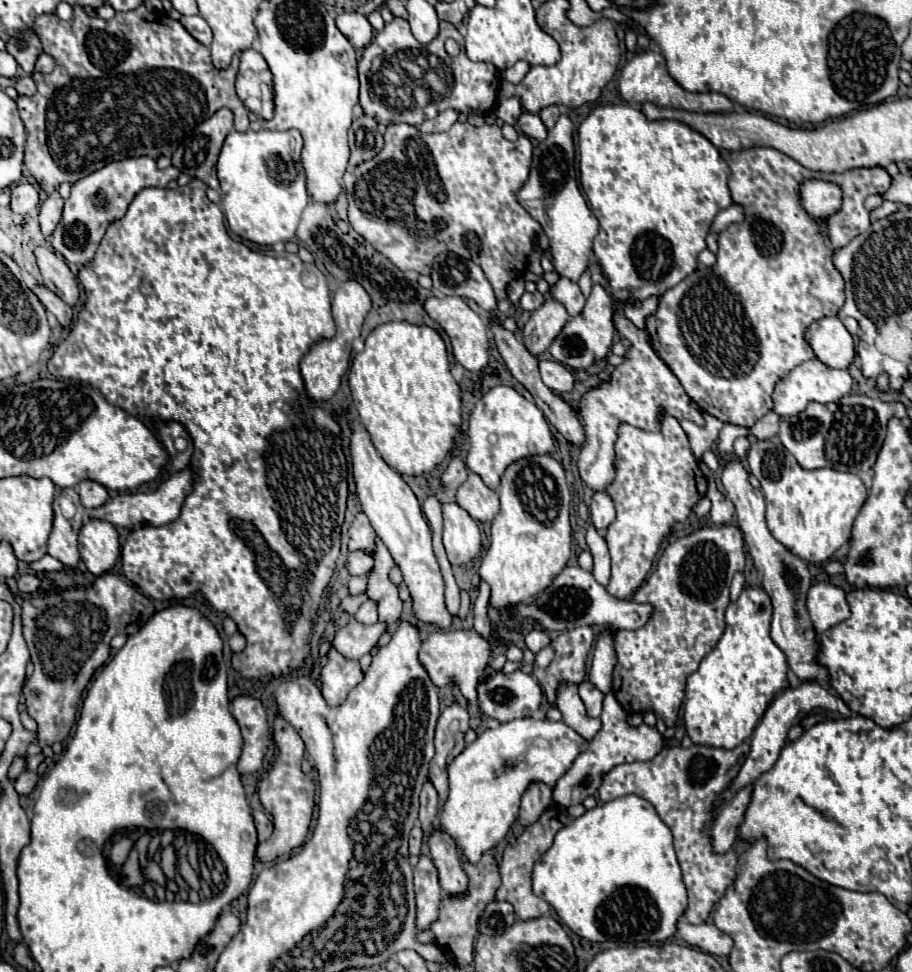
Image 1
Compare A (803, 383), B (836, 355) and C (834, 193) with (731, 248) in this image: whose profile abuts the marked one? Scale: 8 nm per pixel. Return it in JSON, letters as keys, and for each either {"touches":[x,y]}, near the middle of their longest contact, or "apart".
{"A":{"touches":[783,377]},"B":{"touches":[808,328]},"C":{"touches":[806,211]}}

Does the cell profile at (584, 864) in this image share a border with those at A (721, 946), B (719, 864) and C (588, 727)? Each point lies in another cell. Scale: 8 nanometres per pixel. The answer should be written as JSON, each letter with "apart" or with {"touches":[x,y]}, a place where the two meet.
{"A":{"touches":[675,926]},"B":{"touches":[671,834]},"C":"apart"}

